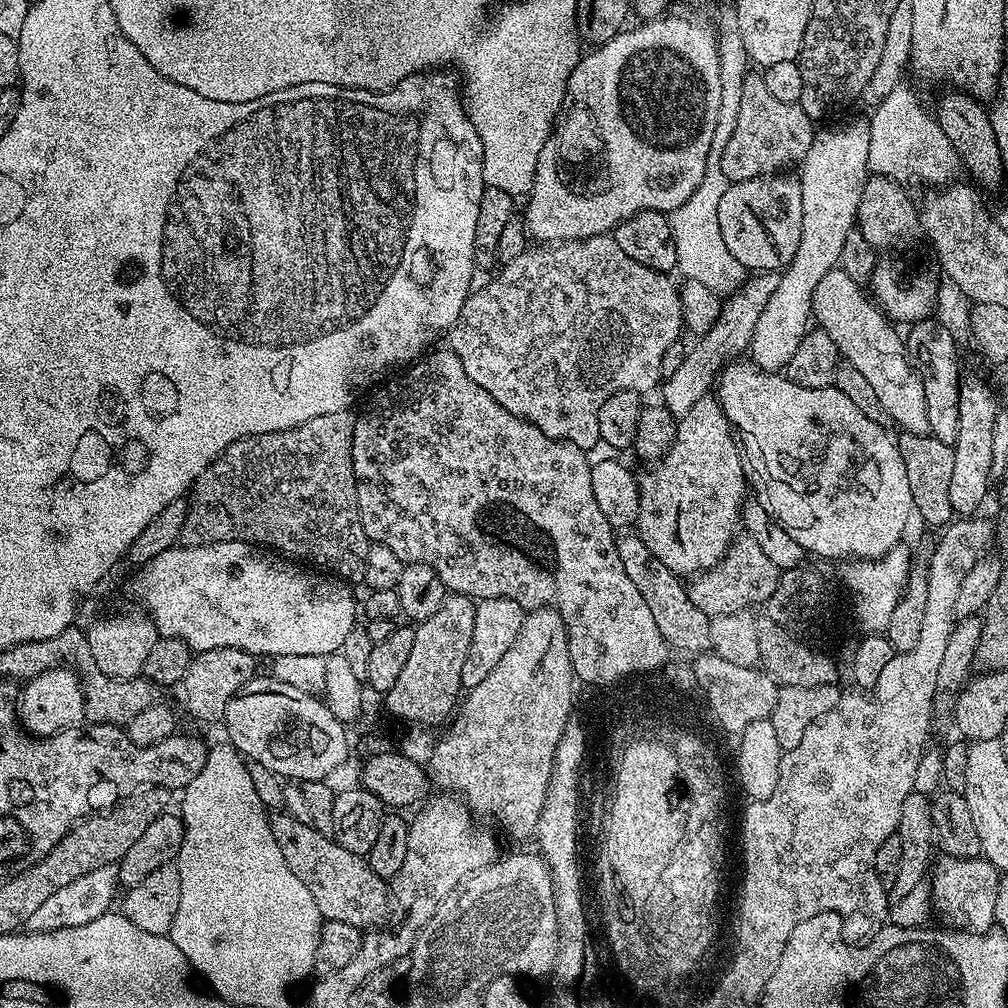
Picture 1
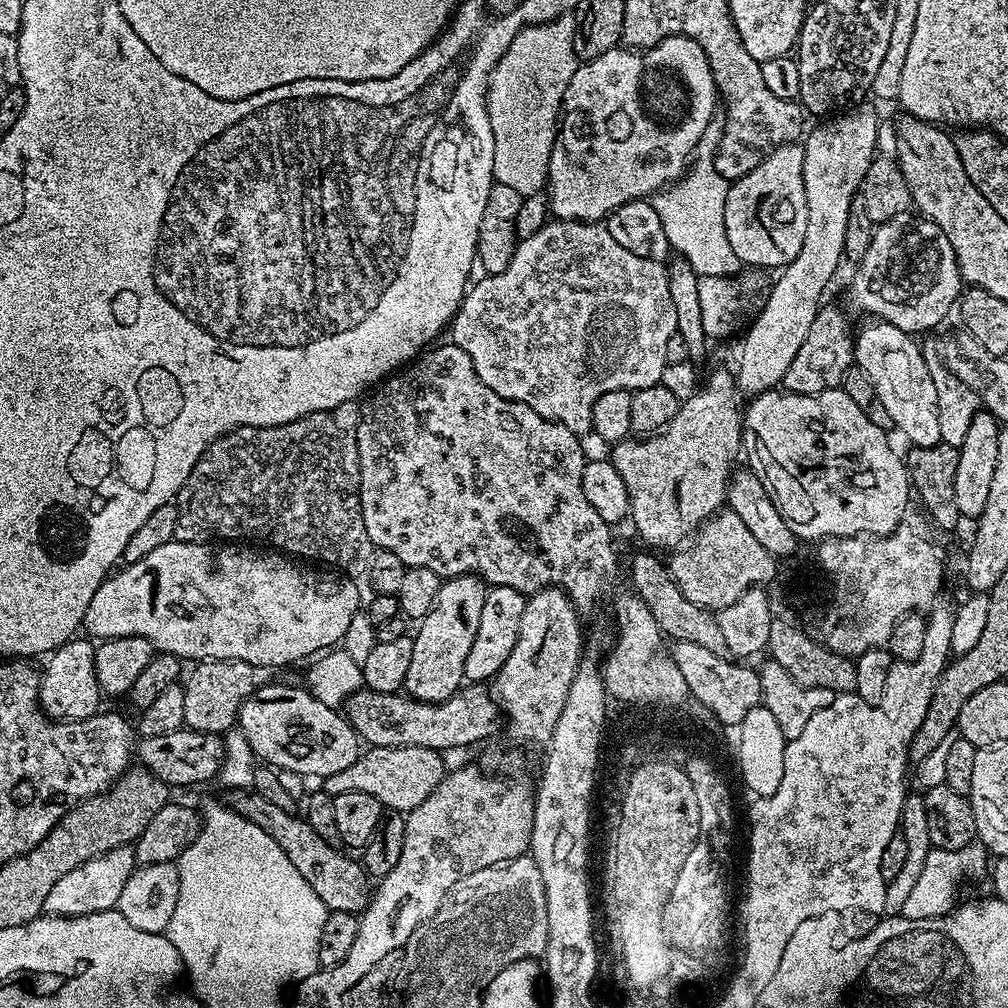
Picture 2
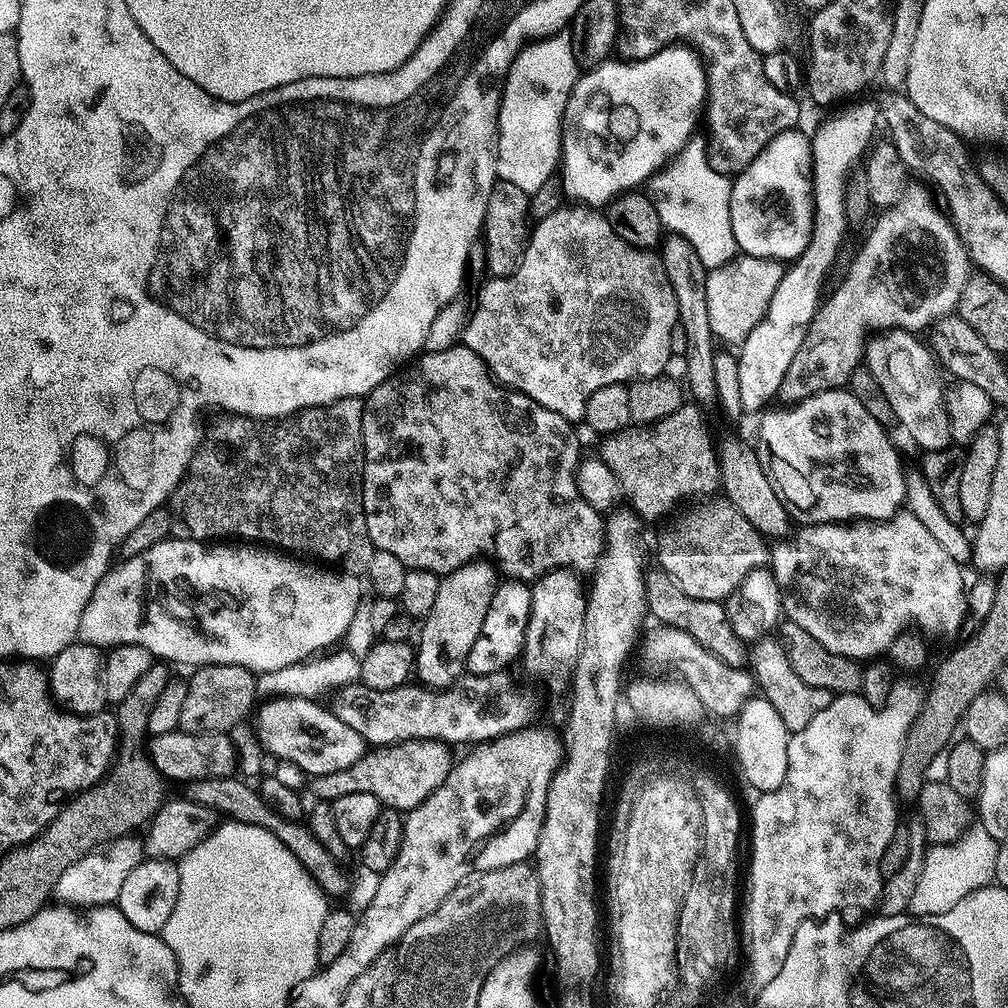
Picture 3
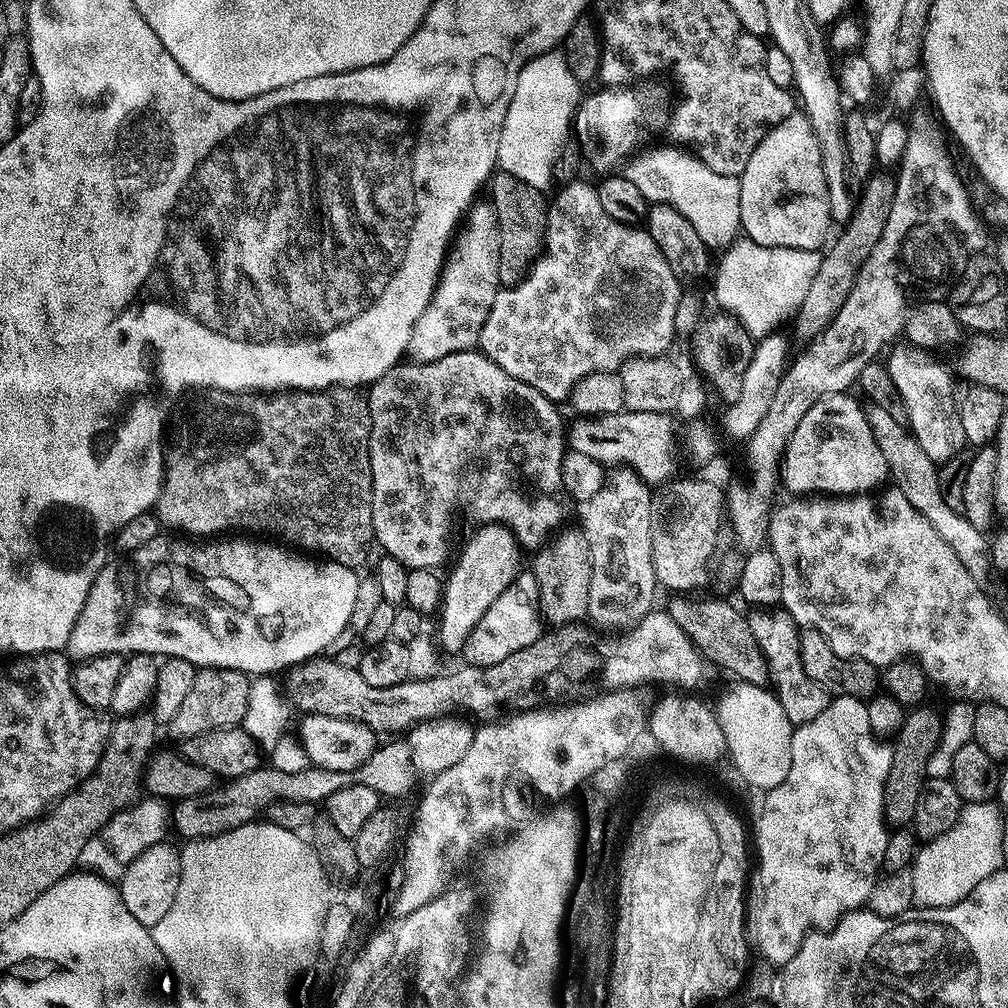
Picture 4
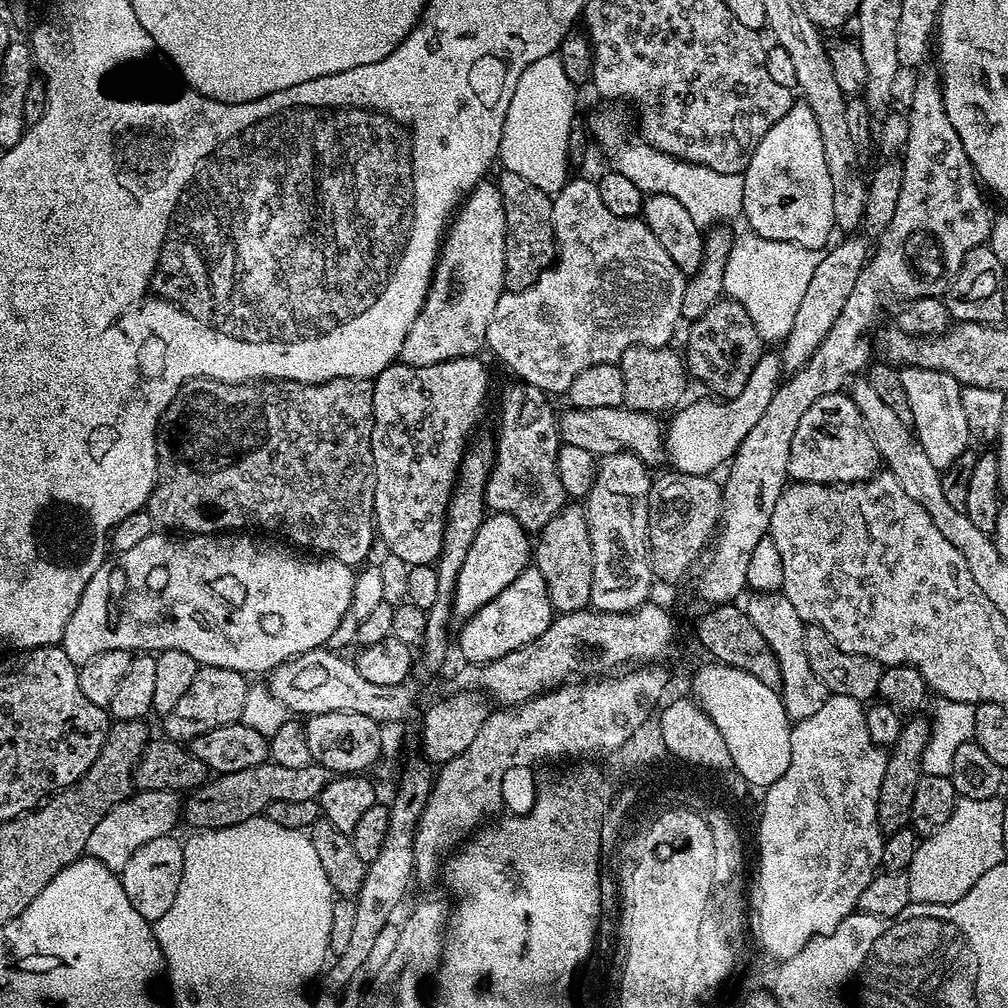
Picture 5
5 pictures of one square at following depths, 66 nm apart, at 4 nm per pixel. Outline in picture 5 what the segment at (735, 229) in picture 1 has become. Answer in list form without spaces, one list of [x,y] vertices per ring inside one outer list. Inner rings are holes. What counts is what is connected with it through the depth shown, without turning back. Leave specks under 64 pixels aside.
[[[793,103],[791,110],[758,142],[742,175],[742,216],[748,219],[747,227],[753,233],[810,249],[823,249],[829,243],[828,235],[834,232],[836,222],[834,186],[826,168],[822,134],[808,103]]]

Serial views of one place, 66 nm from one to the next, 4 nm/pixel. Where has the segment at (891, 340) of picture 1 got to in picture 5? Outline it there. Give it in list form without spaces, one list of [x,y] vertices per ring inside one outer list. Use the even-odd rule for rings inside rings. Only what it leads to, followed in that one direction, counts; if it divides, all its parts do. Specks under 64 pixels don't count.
[[[905,367],[900,372],[900,377],[902,386],[906,390],[906,398],[910,402],[911,427],[916,433],[917,442],[922,446],[922,450],[926,450],[926,458],[930,458],[930,462],[934,462],[936,468],[943,470],[950,467],[955,460],[969,451],[968,440],[973,439],[970,426],[966,422],[966,410],[962,408],[962,394],[960,393],[962,386],[950,374],[929,368]]]

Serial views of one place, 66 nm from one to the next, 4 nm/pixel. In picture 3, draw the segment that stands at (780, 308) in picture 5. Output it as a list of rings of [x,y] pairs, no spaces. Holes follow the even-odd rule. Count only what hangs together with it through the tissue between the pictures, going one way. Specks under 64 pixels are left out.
[[[743,254],[722,267],[711,269],[704,289],[712,334],[719,341],[722,339],[734,346],[742,345],[767,312],[784,274],[785,267],[781,261]]]

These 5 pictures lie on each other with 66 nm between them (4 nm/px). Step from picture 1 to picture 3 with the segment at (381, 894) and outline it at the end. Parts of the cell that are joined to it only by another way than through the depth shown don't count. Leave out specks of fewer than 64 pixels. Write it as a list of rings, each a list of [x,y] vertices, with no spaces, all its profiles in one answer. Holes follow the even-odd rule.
[[[236,774],[230,776],[211,776],[205,780],[190,780],[186,784],[186,788],[188,788],[186,796],[187,799],[198,802],[202,806],[212,809],[217,814],[225,812],[228,815],[225,817],[231,818],[235,823],[253,824],[259,828],[267,828],[290,850],[290,854],[294,854],[294,858],[298,858],[298,862],[302,862],[302,866],[316,879],[316,885],[324,893],[332,898],[342,895],[348,888],[348,880],[344,877],[343,870],[340,869],[343,868],[341,863],[336,861],[326,851],[322,846],[322,842],[318,842],[318,838],[314,838],[314,834],[308,829],[307,823],[282,819],[261,798],[259,791],[253,785],[251,788],[248,784],[251,783],[247,779],[241,778]]]

